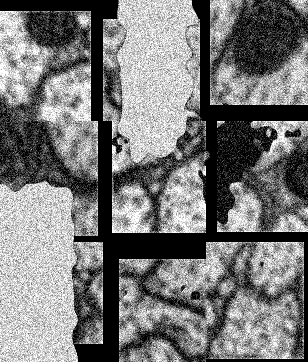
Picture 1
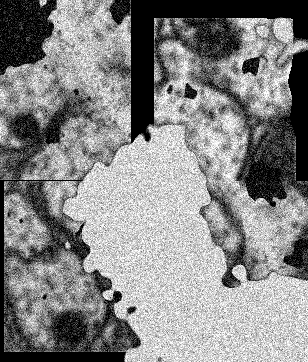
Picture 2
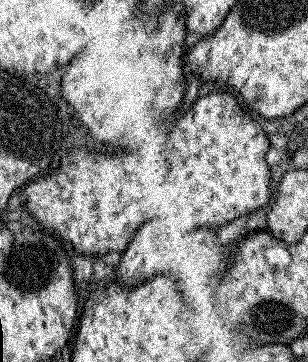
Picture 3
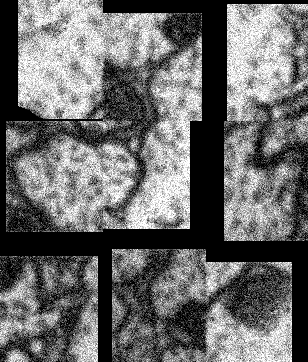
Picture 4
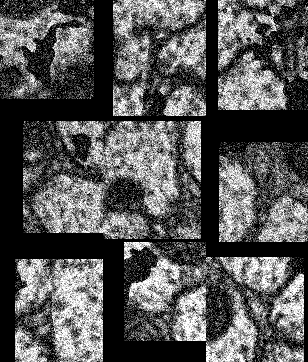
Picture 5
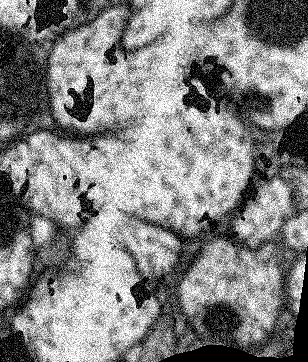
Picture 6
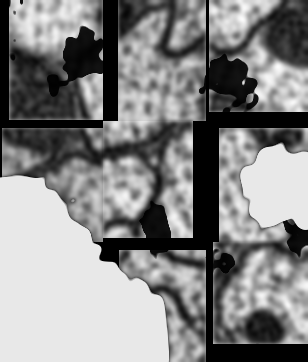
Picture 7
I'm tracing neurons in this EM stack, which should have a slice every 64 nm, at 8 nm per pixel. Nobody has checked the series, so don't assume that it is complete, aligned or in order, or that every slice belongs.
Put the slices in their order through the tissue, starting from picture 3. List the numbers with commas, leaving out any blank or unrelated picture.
3, 4, 7, 6, 2, 5, 1

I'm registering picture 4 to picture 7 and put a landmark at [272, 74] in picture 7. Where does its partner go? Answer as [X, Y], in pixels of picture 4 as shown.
[233, 343]

